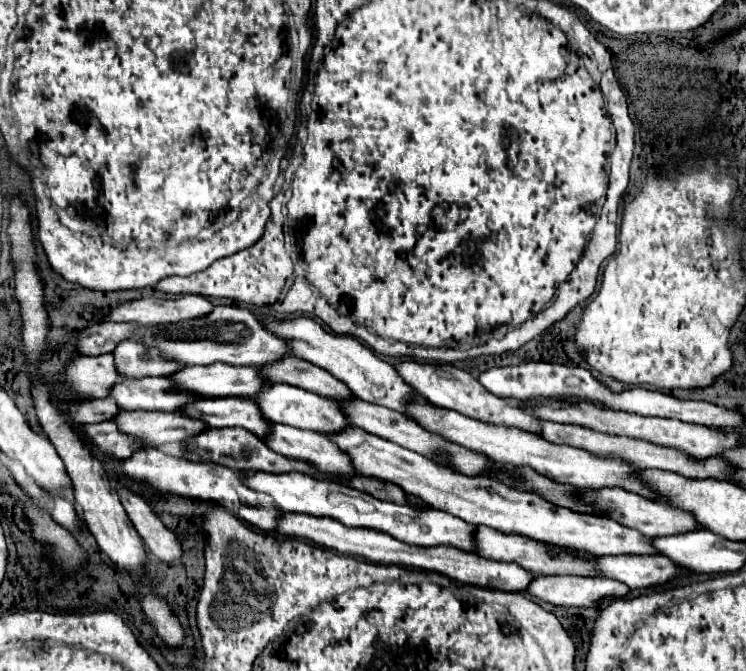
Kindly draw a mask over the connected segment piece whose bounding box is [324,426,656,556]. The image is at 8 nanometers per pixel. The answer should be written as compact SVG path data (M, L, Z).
M348 426L348 430L340 430L340 434L324 434L324 436L332 438L332 442L336 442L336 446L340 446L340 450L344 450L344 454L352 458L352 466L358 474L394 482L402 486L406 494L418 496L422 502L430 504L432 508L450 512L470 524L484 524L494 530L524 534L538 542L550 542L550 544L582 550L594 556L656 552L648 542L648 536L624 528L622 524L610 518L596 516L596 514L576 514L574 510L564 510L562 506L552 506L552 502L544 502L544 498L540 498L538 494L520 492L516 488L508 488L488 478L468 478L450 468L446 470L444 466L436 466L436 462L432 462L430 458L424 458L422 454L414 454L412 450L396 446L356 426Z

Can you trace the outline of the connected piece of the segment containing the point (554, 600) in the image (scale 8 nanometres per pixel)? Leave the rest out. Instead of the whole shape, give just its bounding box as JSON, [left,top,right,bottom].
[526,576,628,606]

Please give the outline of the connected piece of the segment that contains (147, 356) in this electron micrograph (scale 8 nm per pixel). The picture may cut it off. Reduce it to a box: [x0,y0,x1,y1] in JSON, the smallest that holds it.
[114,342,182,378]

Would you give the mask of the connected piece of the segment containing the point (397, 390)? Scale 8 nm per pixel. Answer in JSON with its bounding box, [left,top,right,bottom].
[258,316,416,412]

